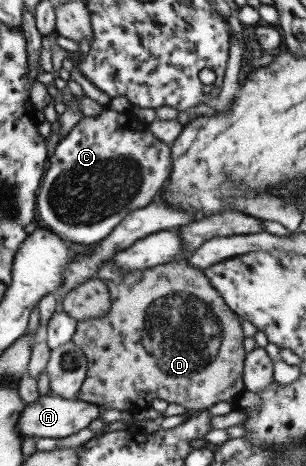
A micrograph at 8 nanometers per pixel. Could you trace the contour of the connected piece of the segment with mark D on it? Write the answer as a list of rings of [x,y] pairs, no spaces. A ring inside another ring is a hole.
[[[109,258],[103,266],[97,268],[94,276],[101,279],[107,286],[109,297],[111,297],[111,308],[109,308],[107,316],[103,316],[103,318],[76,321],[75,332],[73,332],[70,341],[83,352],[83,356],[86,358],[86,374],[83,382],[81,382],[77,399],[83,402],[91,402],[91,404],[97,405],[101,410],[127,411],[132,416],[137,412],[149,409],[153,398],[161,398],[161,400],[165,400],[167,403],[175,402],[175,404],[185,407],[185,410],[195,411],[208,409],[217,404],[217,402],[234,402],[236,397],[244,391],[242,368],[246,352],[243,348],[244,336],[241,333],[239,317],[225,305],[221,295],[213,289],[209,279],[201,270],[197,270],[193,264],[189,264],[187,261],[173,262],[171,260],[163,264],[151,266],[151,268],[145,268],[145,270],[131,270],[131,272],[123,274],[117,268],[117,264],[113,264],[113,258]]]

